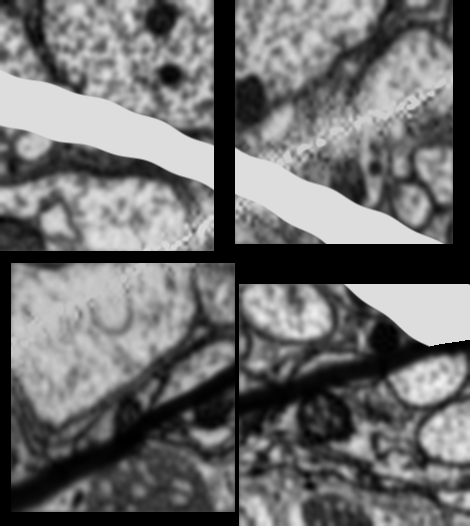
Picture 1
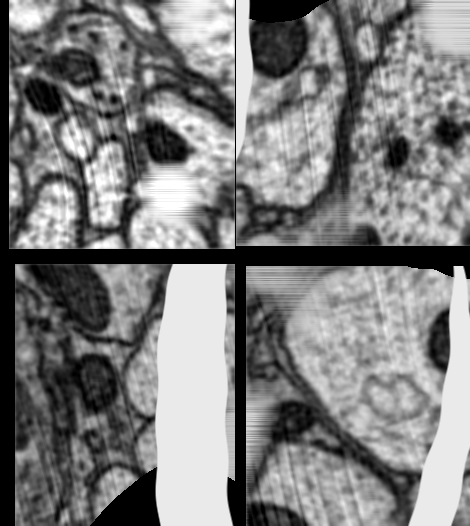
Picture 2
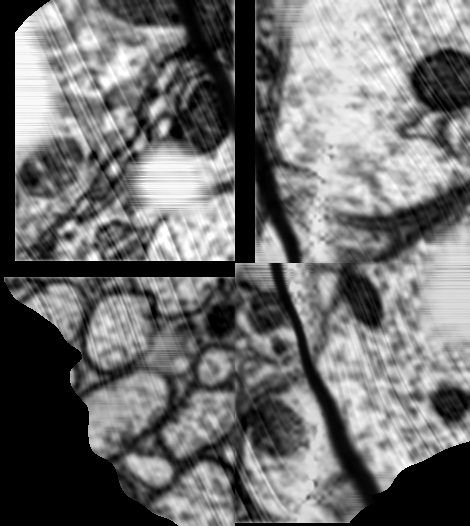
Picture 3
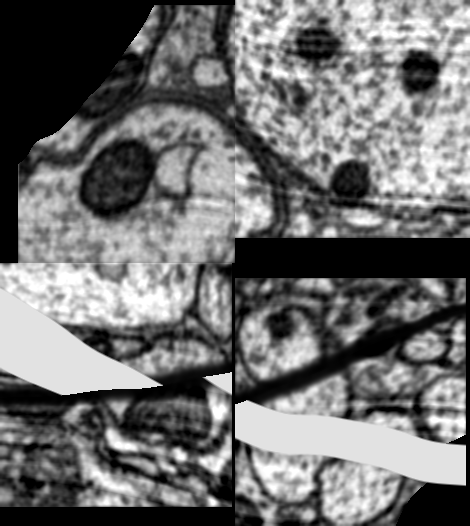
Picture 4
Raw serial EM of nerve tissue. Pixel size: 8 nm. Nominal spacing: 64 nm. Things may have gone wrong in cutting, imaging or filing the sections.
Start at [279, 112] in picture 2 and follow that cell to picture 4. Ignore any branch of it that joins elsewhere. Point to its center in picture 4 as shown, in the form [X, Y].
[77, 228]

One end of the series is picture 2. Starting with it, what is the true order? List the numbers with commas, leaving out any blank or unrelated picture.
2, 1, 4, 3

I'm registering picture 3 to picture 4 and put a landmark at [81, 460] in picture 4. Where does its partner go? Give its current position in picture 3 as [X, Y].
[164, 30]

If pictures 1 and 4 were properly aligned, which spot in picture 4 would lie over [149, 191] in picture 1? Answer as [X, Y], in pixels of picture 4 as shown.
[247, 175]

